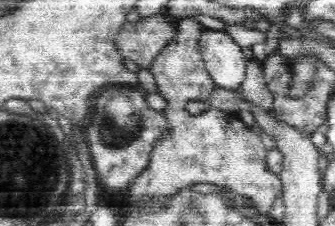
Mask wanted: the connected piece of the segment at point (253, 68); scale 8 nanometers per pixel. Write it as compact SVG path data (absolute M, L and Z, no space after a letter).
M257 59L246 61L245 80L240 87L240 97L243 104L248 102L252 106L271 111L274 98L267 88L261 61Z

